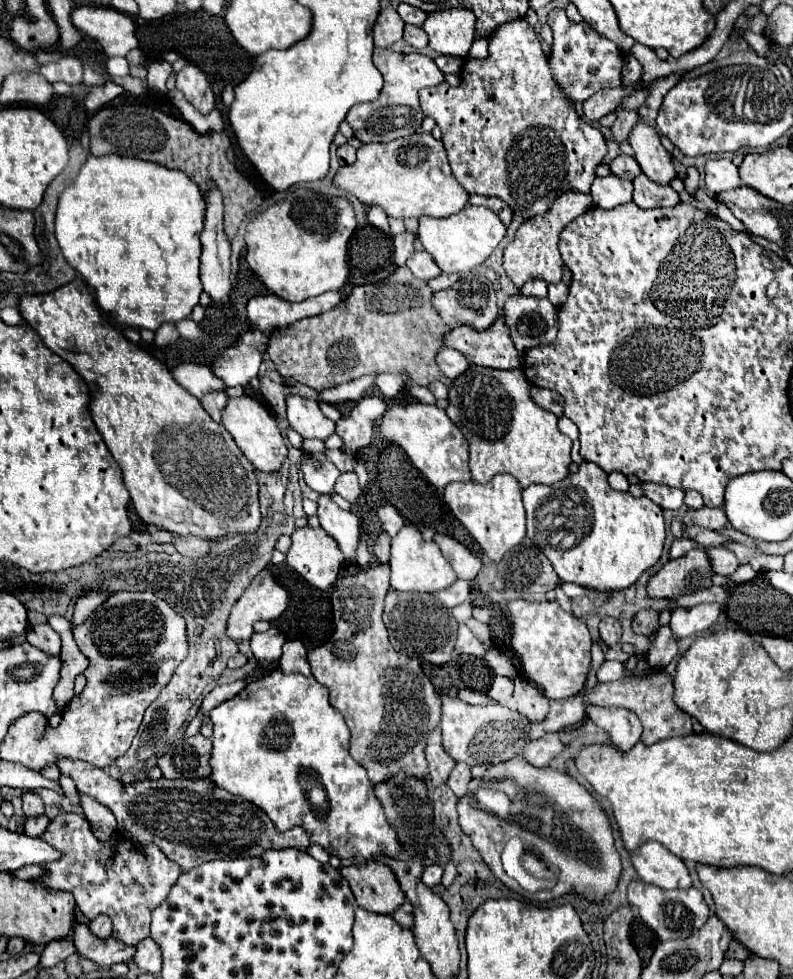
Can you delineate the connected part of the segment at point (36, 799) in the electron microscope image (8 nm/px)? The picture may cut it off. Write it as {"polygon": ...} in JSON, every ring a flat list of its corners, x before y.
{"polygon":[[26,792,22,796,22,802,24,802,24,814,26,816,40,816,40,814,44,814,44,802,42,802,42,798,38,794]]}

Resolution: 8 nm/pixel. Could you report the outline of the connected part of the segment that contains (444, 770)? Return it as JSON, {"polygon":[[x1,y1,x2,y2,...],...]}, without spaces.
{"polygon":[[436,728,430,738,428,738,428,746,426,746,426,760,430,764,430,776,432,776,432,786,442,786,448,780,448,774,452,772,452,768,456,766,456,762,444,752,442,742,440,742,440,730]]}

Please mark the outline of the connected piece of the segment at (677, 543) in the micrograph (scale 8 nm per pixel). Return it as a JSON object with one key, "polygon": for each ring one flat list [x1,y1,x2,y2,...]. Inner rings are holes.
{"polygon":[[678,538,678,540,674,540,674,544,672,544,672,548,670,548,670,558,674,560,674,558,678,558,678,556,684,556,688,550,692,550,692,548,702,548,698,542,694,542,694,540,690,540,690,538]]}

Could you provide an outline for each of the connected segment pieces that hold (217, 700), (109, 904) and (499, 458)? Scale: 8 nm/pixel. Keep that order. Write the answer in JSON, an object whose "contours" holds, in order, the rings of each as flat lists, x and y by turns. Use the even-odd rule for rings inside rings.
{"contours":[[[236,680,230,684,218,685,215,687,202,701,200,710,204,712,204,720,202,720,201,734,207,738,212,736,212,722,209,712,220,705,222,702,236,696,246,686,245,680],[210,723,210,726,208,724]],[[60,812,50,820,40,840,60,850,62,858,56,862,42,862,40,866,46,874,34,880,40,880,46,888,72,892,80,912,88,920,96,918,96,914,108,914,114,924,112,936,128,946,136,946,136,942,150,936,152,910,168,896,168,890,182,874,180,866,168,860,158,846,134,844,120,832,114,832,106,842,100,842,92,834,88,820,74,812]],[[470,366,462,376,454,380,454,386,448,394,446,414,456,422,456,426,464,432,470,444,470,470,472,480,486,484,496,474,512,474,522,488,530,484,554,484,564,480,570,474,570,446,572,440,558,430,558,418,536,406,528,396,530,384,526,384,526,376,522,370,492,370,484,366]]]}

